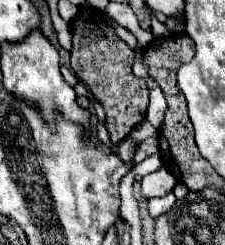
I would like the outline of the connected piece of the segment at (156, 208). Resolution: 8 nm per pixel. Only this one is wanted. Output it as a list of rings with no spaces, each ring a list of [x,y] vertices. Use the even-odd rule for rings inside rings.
[[[169,193],[169,195],[165,195],[165,197],[153,197],[153,199],[149,199],[149,205],[147,205],[149,215],[151,215],[153,219],[157,219],[157,217],[163,215],[165,211],[169,211],[169,209],[173,207],[173,203],[175,203],[175,195],[173,195],[173,193]]]

